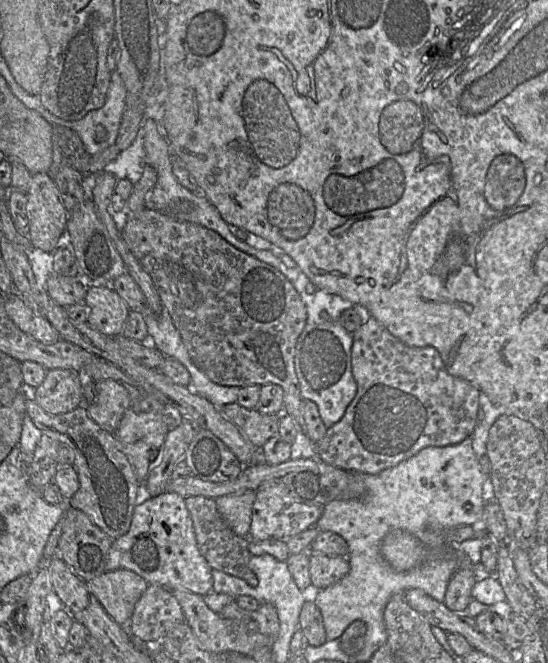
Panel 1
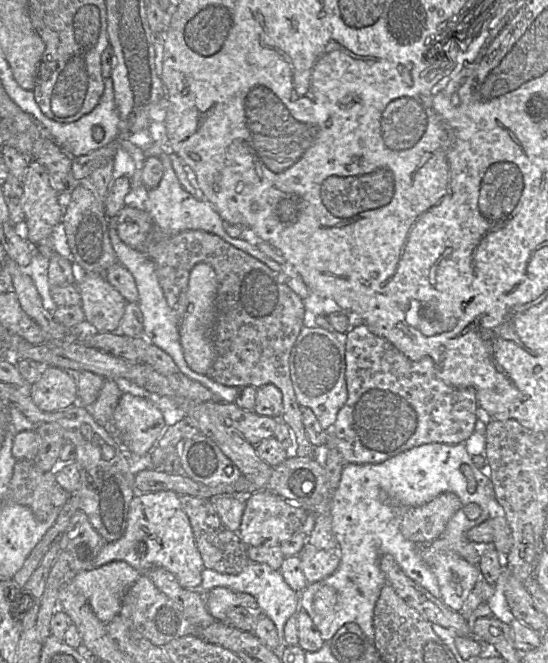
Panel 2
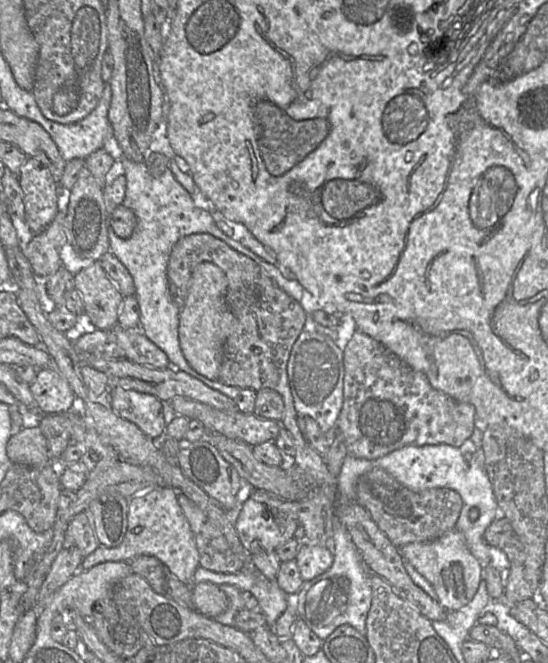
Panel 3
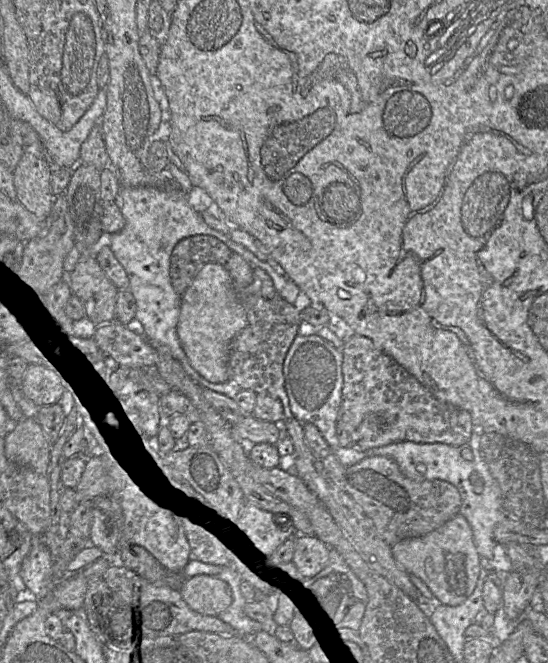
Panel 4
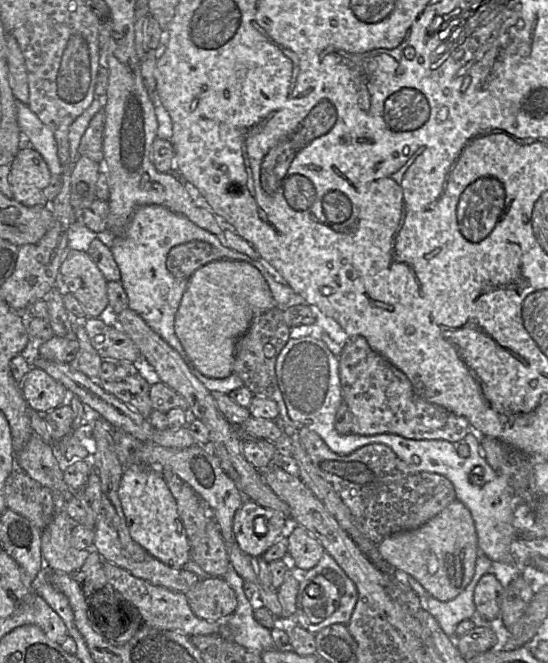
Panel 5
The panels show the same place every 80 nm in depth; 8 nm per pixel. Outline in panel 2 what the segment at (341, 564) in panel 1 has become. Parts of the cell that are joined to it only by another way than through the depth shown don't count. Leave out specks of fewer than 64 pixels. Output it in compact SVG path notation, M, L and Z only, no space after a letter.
M308 543L299 553L299 557L308 584L318 582L333 574L341 560L339 549L323 550Z

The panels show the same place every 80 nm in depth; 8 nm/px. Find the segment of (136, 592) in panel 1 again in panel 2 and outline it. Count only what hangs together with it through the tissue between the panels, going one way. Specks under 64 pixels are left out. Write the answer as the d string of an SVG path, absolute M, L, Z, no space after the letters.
M113 561L72 574L68 582L86 598L97 618L108 624L120 613L125 593L141 574L127 562Z

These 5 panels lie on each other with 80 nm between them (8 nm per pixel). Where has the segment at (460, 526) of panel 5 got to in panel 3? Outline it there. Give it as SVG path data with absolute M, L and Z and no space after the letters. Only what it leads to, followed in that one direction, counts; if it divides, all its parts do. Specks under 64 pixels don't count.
M455 528L439 538L427 542L412 542L397 547L408 561L434 588L437 601L447 611L459 610L468 604L483 578L483 567L469 551L465 538Z

